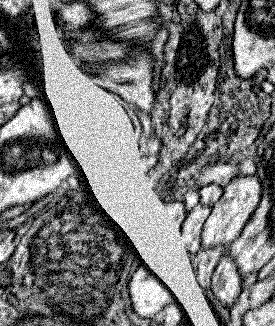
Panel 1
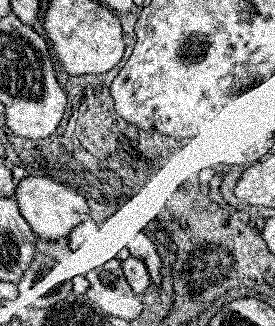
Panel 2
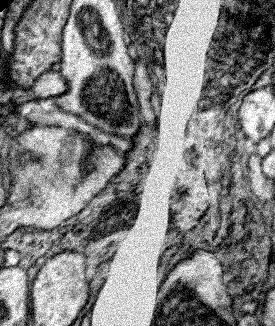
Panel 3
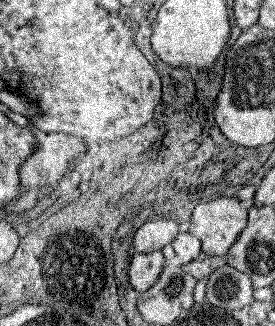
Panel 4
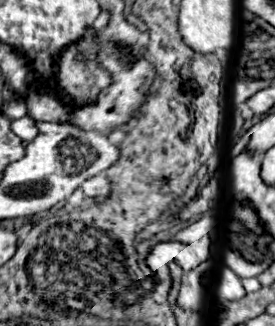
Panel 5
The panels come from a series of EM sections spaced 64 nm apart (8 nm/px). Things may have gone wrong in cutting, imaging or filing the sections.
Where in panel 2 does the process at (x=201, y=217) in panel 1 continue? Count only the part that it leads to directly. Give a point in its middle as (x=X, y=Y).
(x=59, y=252)

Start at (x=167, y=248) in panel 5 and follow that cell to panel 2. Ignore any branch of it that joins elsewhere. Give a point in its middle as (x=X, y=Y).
(x=134, y=270)

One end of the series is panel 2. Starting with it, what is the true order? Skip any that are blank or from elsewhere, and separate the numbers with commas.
2, 4, 5, 3, 1

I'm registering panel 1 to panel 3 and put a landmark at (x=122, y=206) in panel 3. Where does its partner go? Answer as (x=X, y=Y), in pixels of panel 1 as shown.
(x=183, y=68)

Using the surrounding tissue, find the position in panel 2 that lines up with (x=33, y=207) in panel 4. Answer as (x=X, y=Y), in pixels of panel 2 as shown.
(x=251, y=212)

